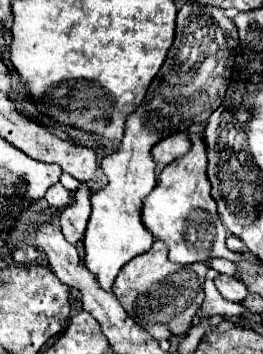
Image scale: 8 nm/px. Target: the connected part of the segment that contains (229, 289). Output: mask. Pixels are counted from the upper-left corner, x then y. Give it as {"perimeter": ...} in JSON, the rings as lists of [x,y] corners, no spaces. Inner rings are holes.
{"perimeter":[[[219,275],[215,279],[215,287],[223,295],[223,299],[229,299],[229,301],[241,303],[245,299],[245,295],[247,295],[245,283],[235,279],[235,277],[229,277],[229,275]]]}

